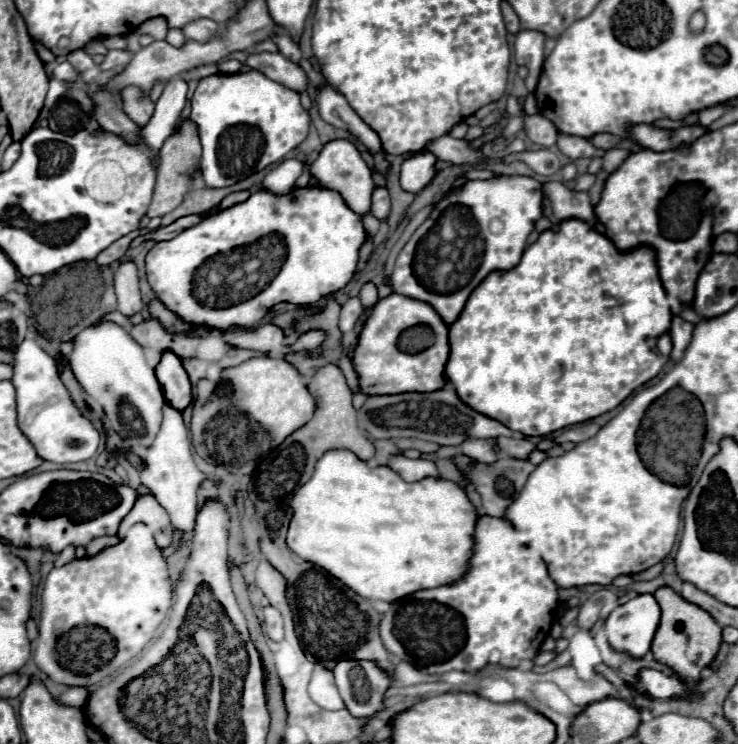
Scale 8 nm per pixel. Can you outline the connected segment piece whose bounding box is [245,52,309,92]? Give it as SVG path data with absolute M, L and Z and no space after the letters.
M253 52L245 64L251 66L253 70L263 72L267 78L283 84L289 90L305 92L309 88L309 78L305 70L297 62L285 58L281 52L263 52L263 54Z

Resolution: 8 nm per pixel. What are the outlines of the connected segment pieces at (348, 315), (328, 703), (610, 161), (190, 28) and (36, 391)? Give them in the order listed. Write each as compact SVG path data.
M349 298L343 306L341 306L341 318L339 318L339 330L341 332L351 332L359 320L359 316L363 314L363 306L357 298Z
M317 666L313 676L311 676L309 696L313 698L315 704L319 704L325 710L341 710L341 708L345 708L339 692L335 688L333 672L323 668L323 666Z
M613 148L613 150L607 150L605 156L603 156L603 160L605 160L605 162L603 162L603 164L605 164L603 170L609 172L609 174L615 172L615 170L619 168L619 164L621 164L627 156L629 156L629 150L625 150L625 148Z
M199 18L193 22L187 22L181 30L185 34L185 38L189 40L207 40L207 36L211 36L211 32L215 32L215 22L209 18Z
M25 338L13 356L13 386L17 390L17 414L19 428L23 428L25 436L35 444L39 456L51 462L81 462L95 454L99 446L99 432L93 424L79 414L79 410L71 404L69 392L63 386L55 360L31 338Z

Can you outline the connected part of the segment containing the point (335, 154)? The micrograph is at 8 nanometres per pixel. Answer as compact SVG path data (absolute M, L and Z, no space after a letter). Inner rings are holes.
M333 140L323 146L319 152L319 158L309 166L309 174L317 180L321 188L329 188L341 194L343 202L357 214L367 214L371 208L371 194L373 194L373 180L371 180L371 170L361 158L359 150L353 146L349 140Z

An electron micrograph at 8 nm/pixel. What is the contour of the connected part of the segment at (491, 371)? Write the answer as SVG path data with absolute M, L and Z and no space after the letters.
M563 220L555 224L551 230L541 232L537 242L533 242L525 252L521 262L509 270L509 272L491 272L471 292L463 312L459 314L459 320L449 326L449 360L445 366L445 378L455 386L457 396L475 412L483 412L483 416L491 416L493 420L505 424L509 430L521 432L525 436L547 436L553 434L565 426L573 426L579 422L593 420L615 406L619 406L629 394L633 394L639 386L645 382L653 380L665 362L669 360L669 352L661 352L661 338L667 334L667 328L671 326L671 310L667 304L665 290L661 286L659 274L657 274L657 264L655 264L655 254L651 248L641 246L629 252L619 252L609 238L599 234L589 222L583 220Z

